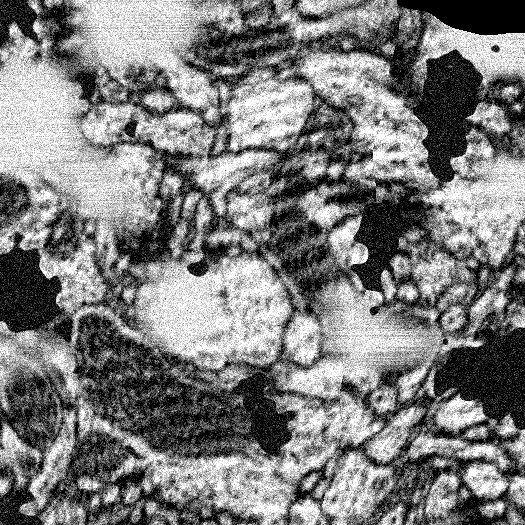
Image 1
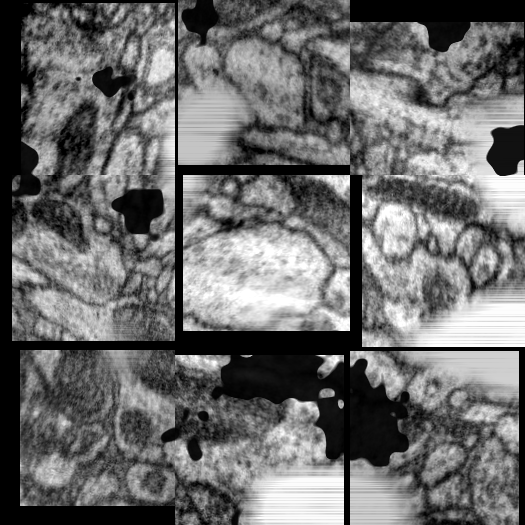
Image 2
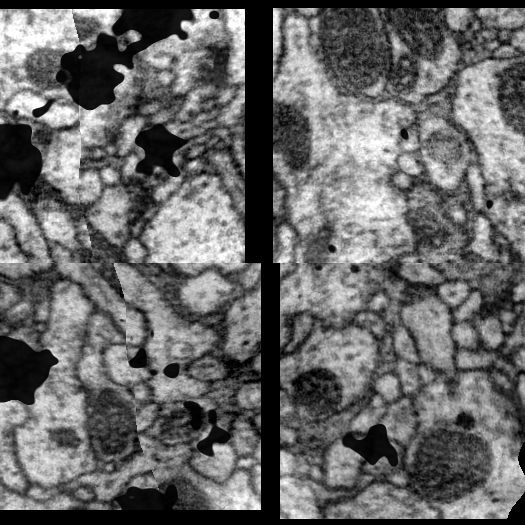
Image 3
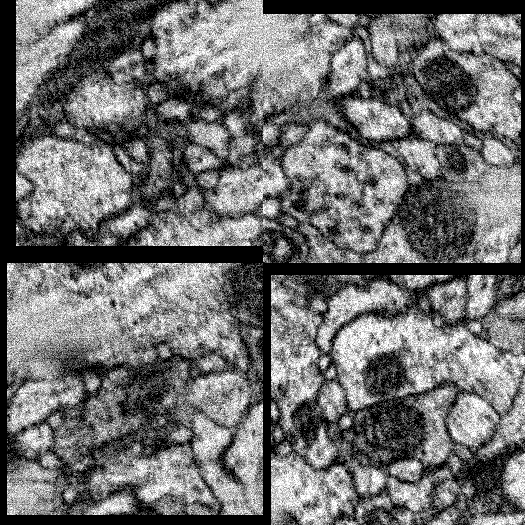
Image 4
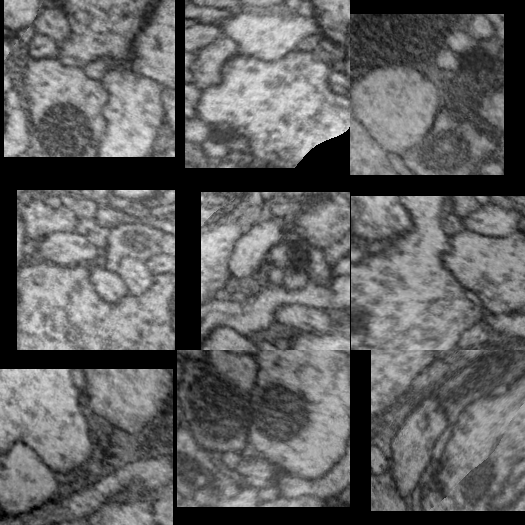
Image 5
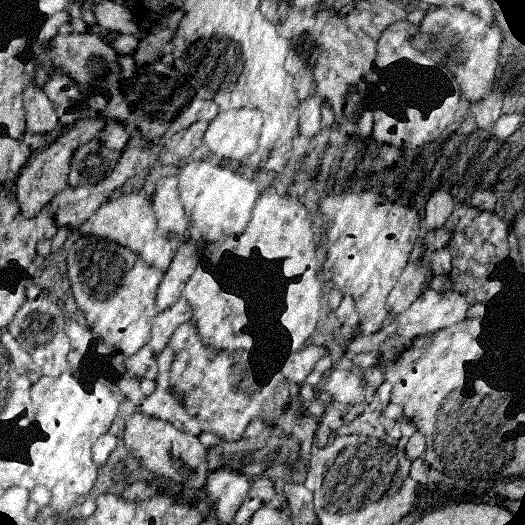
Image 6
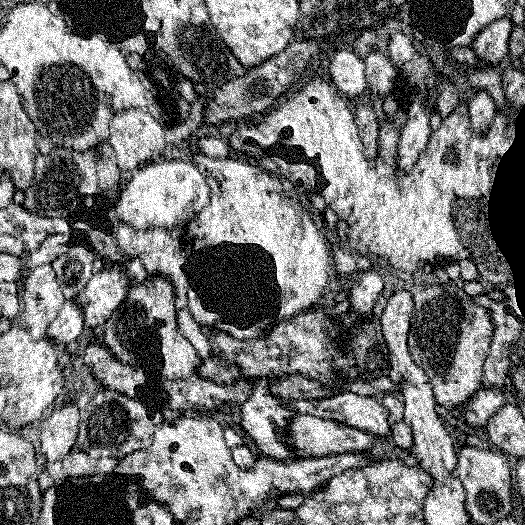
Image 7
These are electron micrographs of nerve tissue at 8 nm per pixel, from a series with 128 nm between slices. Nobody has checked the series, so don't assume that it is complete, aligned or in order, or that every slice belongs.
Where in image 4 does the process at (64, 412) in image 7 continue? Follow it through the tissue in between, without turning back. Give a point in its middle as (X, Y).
(420, 154)

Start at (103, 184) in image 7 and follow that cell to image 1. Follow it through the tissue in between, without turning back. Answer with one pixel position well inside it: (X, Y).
(383, 399)

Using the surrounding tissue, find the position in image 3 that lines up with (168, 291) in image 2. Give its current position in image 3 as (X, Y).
(209, 167)

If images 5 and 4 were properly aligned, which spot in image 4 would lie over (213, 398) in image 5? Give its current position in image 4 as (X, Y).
(389, 440)

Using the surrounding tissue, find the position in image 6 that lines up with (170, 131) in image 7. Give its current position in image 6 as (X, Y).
(267, 144)

